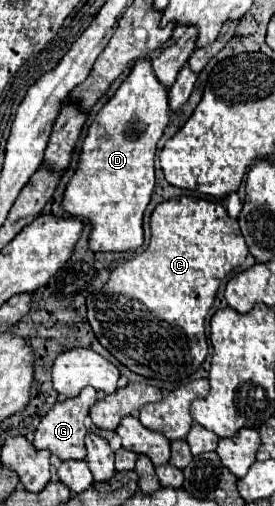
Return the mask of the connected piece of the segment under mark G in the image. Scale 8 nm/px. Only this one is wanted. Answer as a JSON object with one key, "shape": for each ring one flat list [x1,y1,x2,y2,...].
{"shape":[[84,388,76,398,66,398,64,402,56,402,54,408,42,418,34,432,34,448,36,450,50,450,60,460,84,460,86,448,84,448,84,436,86,426,84,420,90,412,90,406,94,406,98,400,98,392,94,388]]}

